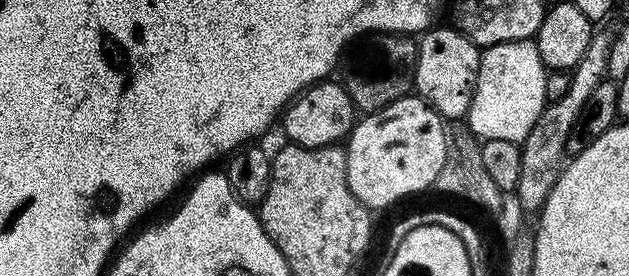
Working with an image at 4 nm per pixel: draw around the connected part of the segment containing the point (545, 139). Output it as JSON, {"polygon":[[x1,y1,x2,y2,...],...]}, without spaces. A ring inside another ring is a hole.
{"polygon":[[595,31,590,46,578,66,571,72,570,89,556,101,549,101,535,123,534,129,521,143,522,154,521,177,515,190,521,208,526,212,537,213,545,204,550,190,556,185,566,156,568,136,579,123,582,106,594,87,601,83,607,75,609,48,612,36,609,33]]}

